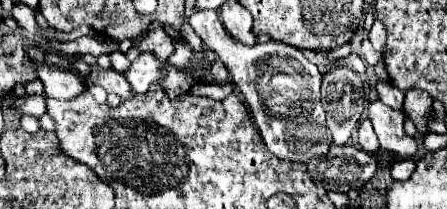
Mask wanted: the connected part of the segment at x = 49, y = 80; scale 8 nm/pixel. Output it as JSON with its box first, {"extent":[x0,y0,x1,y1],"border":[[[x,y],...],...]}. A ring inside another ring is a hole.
{"extent":[33,63,85,101],"border":[[[33,63],[33,67],[37,69],[37,77],[43,81],[47,97],[69,101],[69,99],[75,99],[81,91],[85,91],[85,83],[79,81],[79,77],[73,71],[63,71],[47,63],[41,63],[41,65]]]}

